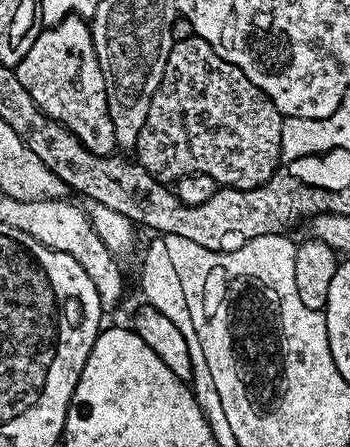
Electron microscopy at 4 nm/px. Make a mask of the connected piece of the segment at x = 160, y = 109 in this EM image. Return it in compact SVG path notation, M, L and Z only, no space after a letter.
M194 33L188 36L188 39L176 38L171 44L171 52L165 61L165 73L161 77L161 85L157 85L157 93L153 93L149 101L149 117L145 117L145 125L141 125L141 137L137 137L137 145L133 149L134 158L160 181L174 181L180 179L182 175L208 175L213 177L213 181L217 181L220 187L253 189L265 185L265 181L269 181L269 177L273 177L273 173L281 167L281 125L285 116L277 109L277 105L273 105L273 101L265 92L257 89L257 85L253 85L253 81L249 81L249 77L245 77L245 73L237 69L237 65L222 59L213 49L213 45L209 45L209 41L205 41Z

